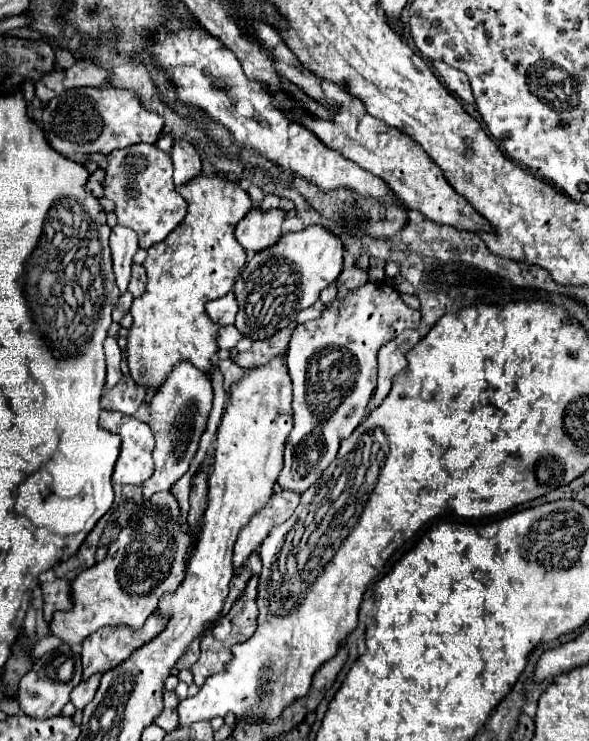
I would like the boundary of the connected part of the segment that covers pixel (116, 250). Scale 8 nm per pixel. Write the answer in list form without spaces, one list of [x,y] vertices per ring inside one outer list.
[[[115,225],[111,231],[111,251],[113,251],[113,271],[117,277],[117,287],[120,293],[125,293],[131,279],[131,265],[133,255],[137,253],[137,235],[121,225]]]

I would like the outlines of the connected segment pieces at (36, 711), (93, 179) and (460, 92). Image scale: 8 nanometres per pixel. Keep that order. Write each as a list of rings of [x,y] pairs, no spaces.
[[[63,643],[55,651],[45,653],[41,659],[37,659],[33,669],[21,679],[17,695],[19,707],[25,715],[31,715],[35,719],[49,719],[61,713],[63,705],[69,703],[71,689],[77,687],[79,683],[81,683],[81,657],[67,643]]]
[[[97,169],[95,173],[91,173],[85,191],[93,193],[95,197],[103,197],[103,181],[105,181],[105,171],[103,169]]]
[[[433,61],[433,67],[437,69],[437,73],[441,75],[441,79],[445,81],[445,85],[447,85],[447,89],[449,89],[451,93],[455,93],[457,97],[461,97],[465,103],[475,105],[469,79],[467,79],[467,75],[465,75],[463,71],[453,69],[453,67],[449,67],[449,65],[443,63],[443,61]]]

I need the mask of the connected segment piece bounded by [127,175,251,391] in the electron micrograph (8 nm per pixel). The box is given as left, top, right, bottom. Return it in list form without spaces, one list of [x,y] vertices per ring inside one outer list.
[[[197,175],[189,183],[177,187],[177,191],[183,195],[183,199],[189,203],[185,219],[173,229],[173,235],[169,239],[157,243],[147,253],[147,261],[143,267],[147,269],[147,289],[141,297],[133,299],[131,315],[133,325],[127,335],[127,361],[131,377],[139,385],[147,385],[147,389],[155,391],[169,371],[179,361],[189,361],[197,369],[203,369],[205,373],[211,371],[211,357],[217,353],[217,331],[219,325],[215,325],[207,313],[205,303],[211,299],[219,299],[221,295],[227,295],[233,289],[235,277],[239,275],[241,267],[245,265],[245,251],[235,239],[235,225],[239,219],[243,219],[251,209],[251,197],[245,189],[239,187],[239,183],[223,177],[223,175]]]

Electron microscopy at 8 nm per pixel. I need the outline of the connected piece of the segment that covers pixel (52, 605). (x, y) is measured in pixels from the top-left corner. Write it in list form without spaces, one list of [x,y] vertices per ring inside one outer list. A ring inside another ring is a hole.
[[[55,579],[51,583],[45,583],[43,585],[43,595],[45,595],[43,615],[45,615],[47,623],[53,619],[53,613],[57,609],[69,609],[69,605],[71,605],[69,581],[65,581],[65,579]]]

